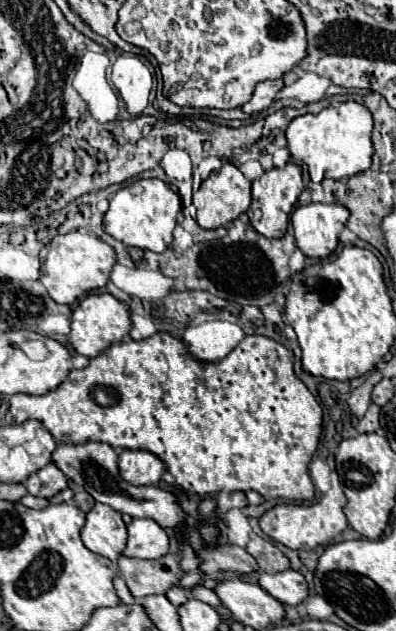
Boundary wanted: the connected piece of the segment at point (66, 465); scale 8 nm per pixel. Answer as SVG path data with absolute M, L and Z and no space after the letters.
M59 443L51 455L51 461L71 479L75 485L81 485L95 501L113 507L119 513L127 513L131 517L149 517L155 519L161 527L175 527L185 521L185 513L177 505L173 493L163 491L155 485L149 487L135 487L119 477L117 469L117 453L107 443L83 443L83 445L65 445Z

